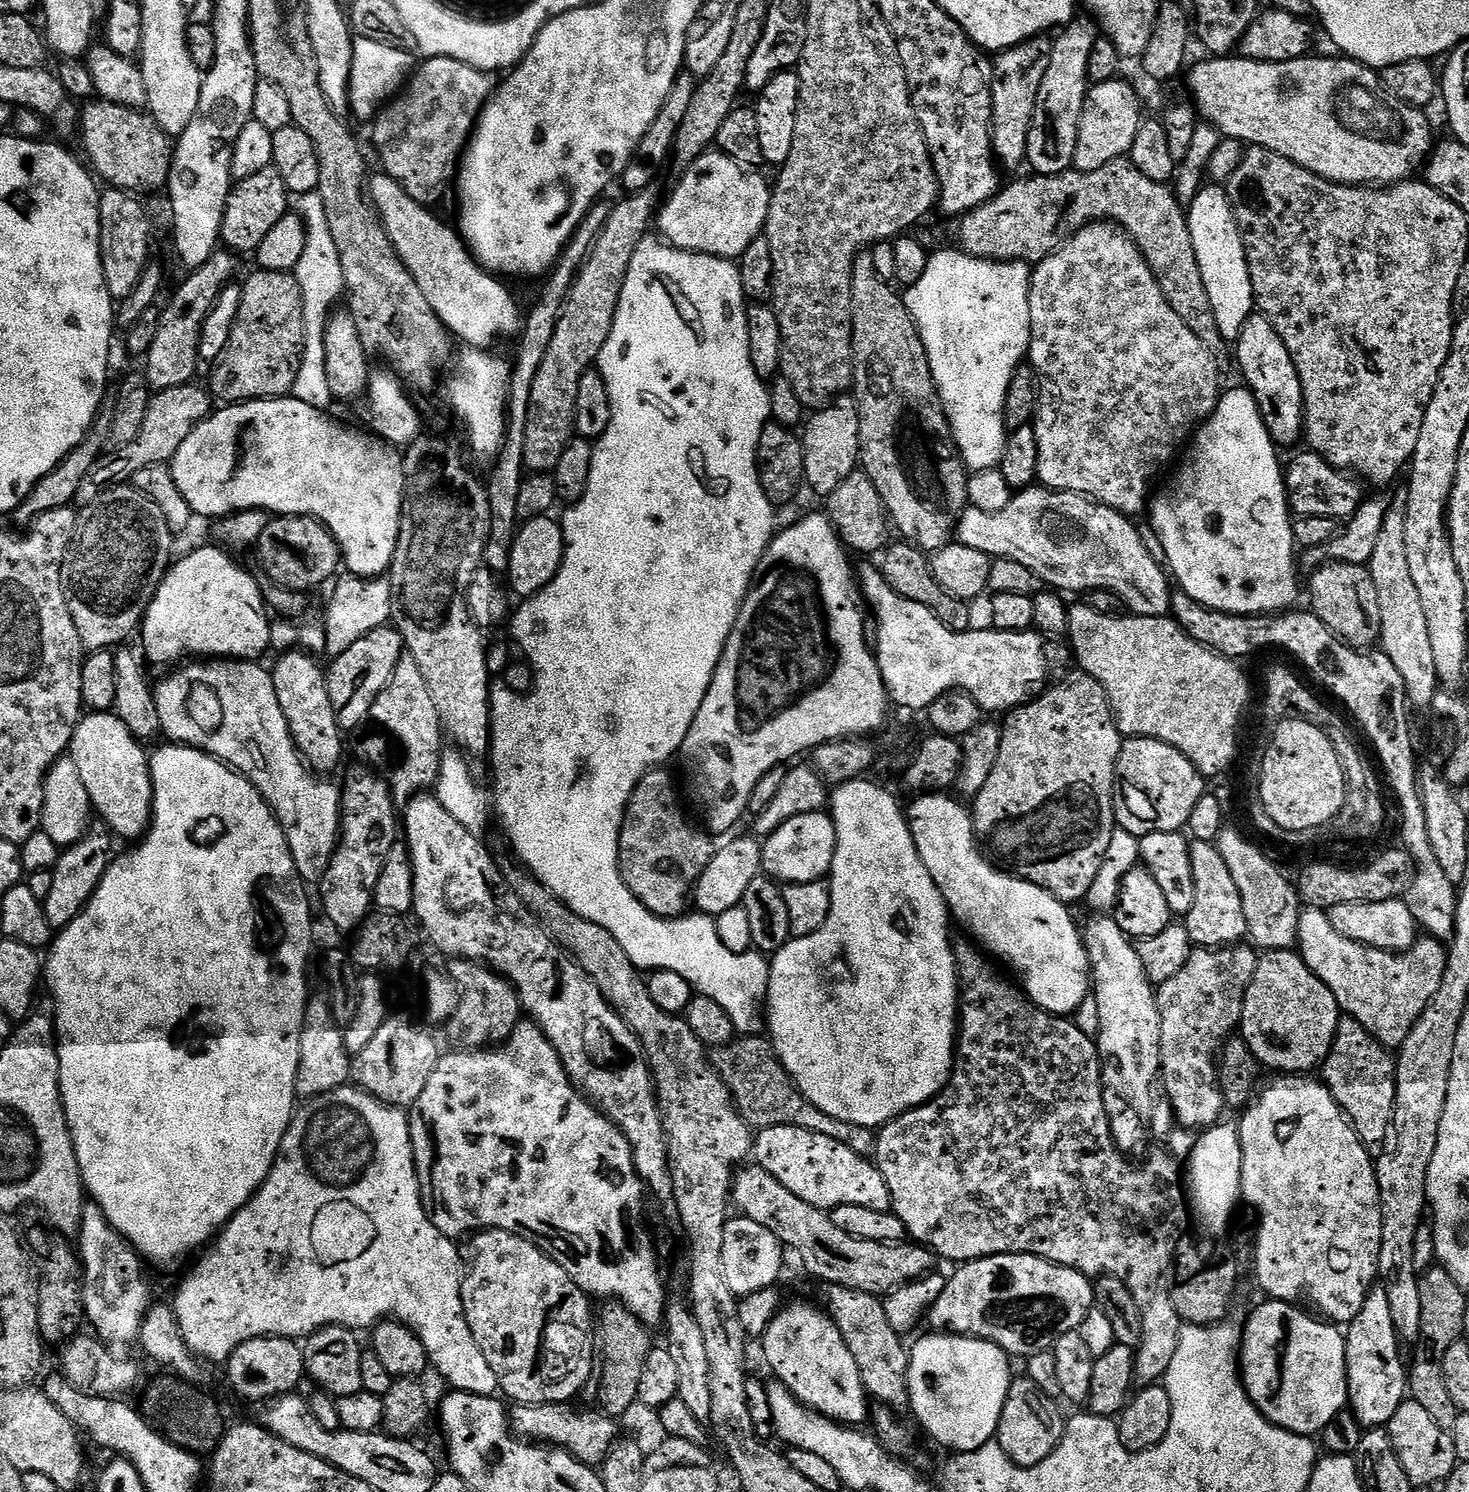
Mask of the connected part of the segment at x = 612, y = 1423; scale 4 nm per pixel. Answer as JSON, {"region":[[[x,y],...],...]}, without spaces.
{"region":[[[571,1403],[566,1404],[516,1404],[511,1409],[510,1419],[513,1429],[521,1437],[532,1442],[545,1442],[547,1445],[564,1448],[574,1458],[583,1464],[599,1466],[604,1463],[606,1454],[616,1444],[617,1421],[611,1416],[605,1416],[599,1410],[593,1412],[579,1412],[572,1408]]]}

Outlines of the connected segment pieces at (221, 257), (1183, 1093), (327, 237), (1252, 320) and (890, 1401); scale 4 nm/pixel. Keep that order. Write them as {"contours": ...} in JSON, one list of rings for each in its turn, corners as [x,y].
{"contours":[[[[217,250],[201,268],[193,268],[187,273],[188,277],[176,288],[176,293],[168,300],[168,305],[163,305],[158,322],[158,335],[154,338],[154,346],[150,346],[146,363],[148,365],[142,368],[144,377],[148,380],[148,385],[156,392],[177,388],[183,384],[193,383],[192,375],[198,372],[200,368],[200,359],[198,358],[198,338],[202,334],[202,326],[206,320],[206,314],[210,312],[218,294],[228,285],[237,279],[236,260],[237,257],[228,250]]],[[[1241,942],[1226,948],[1197,947],[1190,954],[1190,962],[1170,978],[1170,982],[1156,988],[1156,1001],[1162,1018],[1160,1043],[1160,1076],[1164,1092],[1172,1103],[1172,1112],[1181,1129],[1207,1130],[1226,1112],[1224,1096],[1218,1083],[1218,1051],[1239,1029],[1246,990],[1254,978],[1258,952],[1255,947]]],[[[319,194],[295,197],[294,208],[304,219],[306,250],[302,250],[302,258],[298,258],[298,266],[294,270],[296,281],[302,290],[304,349],[300,359],[298,378],[294,378],[291,395],[295,399],[306,402],[306,406],[328,410],[331,409],[331,404],[334,404],[334,397],[330,390],[330,382],[326,382],[326,338],[324,335],[328,317],[339,305],[336,303],[339,300],[341,303],[344,296],[342,262],[338,262],[338,246],[334,246],[334,238],[330,235],[330,222],[326,222],[326,210],[322,206],[322,198]]],[[[1253,314],[1241,328],[1234,348],[1240,372],[1244,375],[1243,383],[1256,399],[1268,433],[1280,446],[1292,444],[1296,439],[1299,441],[1304,431],[1304,395],[1298,370],[1294,366],[1290,350],[1286,350],[1286,342],[1278,338],[1274,326],[1270,326],[1265,316]]],[[[837,1284],[827,1285],[828,1304],[826,1311],[838,1326],[850,1354],[854,1354],[854,1362],[858,1362],[860,1377],[864,1390],[873,1401],[893,1410],[907,1409],[908,1399],[908,1362],[909,1345],[903,1344],[901,1333],[890,1326],[886,1319],[886,1310],[881,1297],[871,1296],[868,1292],[854,1290]]]]}

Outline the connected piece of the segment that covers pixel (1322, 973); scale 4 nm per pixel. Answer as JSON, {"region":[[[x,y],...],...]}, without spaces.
{"region":[[[1305,907],[1298,922],[1298,951],[1306,966],[1334,994],[1341,1013],[1353,1016],[1372,1037],[1389,1050],[1399,1049],[1406,1042],[1410,1030],[1418,1022],[1418,1018],[1430,1006],[1430,998],[1438,994],[1438,986],[1442,986],[1442,974],[1448,961],[1447,947],[1441,941],[1431,938],[1417,939],[1411,948],[1403,952],[1383,952],[1381,948],[1370,948],[1359,944],[1332,928],[1327,911],[1323,908]]]}

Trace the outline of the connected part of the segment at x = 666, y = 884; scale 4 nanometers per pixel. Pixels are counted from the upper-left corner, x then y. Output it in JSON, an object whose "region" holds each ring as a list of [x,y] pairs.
{"region":[[[664,766],[653,768],[638,782],[624,811],[618,858],[620,873],[630,894],[634,894],[646,910],[675,920],[689,911],[693,888],[710,866],[718,844],[699,823],[691,824],[687,814],[679,808],[680,796],[668,770]]]}

